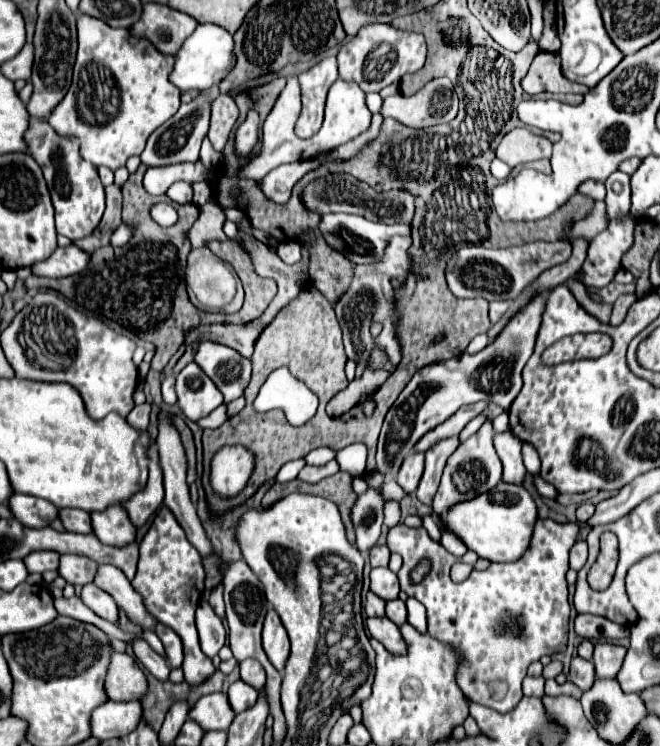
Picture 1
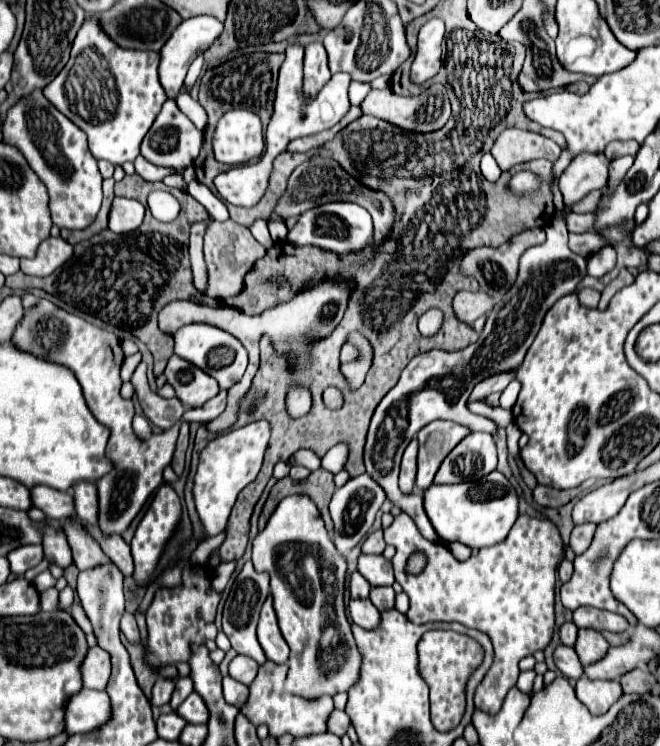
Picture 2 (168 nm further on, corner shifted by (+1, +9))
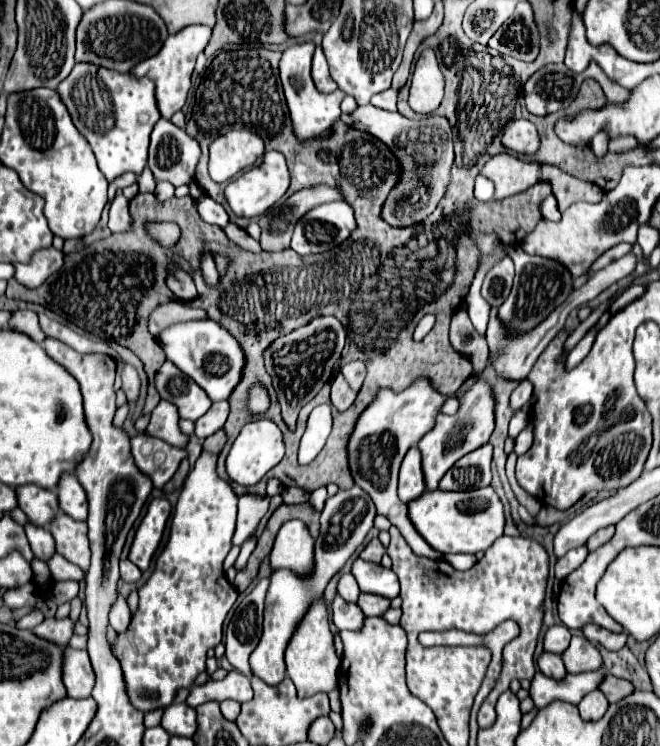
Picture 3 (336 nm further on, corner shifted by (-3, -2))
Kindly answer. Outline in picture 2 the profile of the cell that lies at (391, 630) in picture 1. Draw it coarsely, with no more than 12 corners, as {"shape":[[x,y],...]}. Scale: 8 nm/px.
{"shape":[[349,598],[347,616],[353,624],[373,630],[379,610],[369,600]]}

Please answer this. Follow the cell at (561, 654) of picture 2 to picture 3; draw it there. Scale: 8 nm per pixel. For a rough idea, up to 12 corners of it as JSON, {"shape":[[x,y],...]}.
{"shape":[[543,653],[537,659],[539,669],[551,679],[567,675],[561,655]]}

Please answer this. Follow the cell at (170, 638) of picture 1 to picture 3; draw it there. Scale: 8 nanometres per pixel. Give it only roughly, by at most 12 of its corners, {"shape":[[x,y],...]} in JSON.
{"shape":[[203,451],[117,637],[131,703],[171,705],[237,599],[237,495]]}

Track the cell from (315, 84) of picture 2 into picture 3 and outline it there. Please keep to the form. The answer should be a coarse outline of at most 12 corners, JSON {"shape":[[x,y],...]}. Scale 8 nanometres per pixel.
{"shape":[[323,49],[313,55],[313,81],[321,93],[331,93],[337,83],[329,75]]}

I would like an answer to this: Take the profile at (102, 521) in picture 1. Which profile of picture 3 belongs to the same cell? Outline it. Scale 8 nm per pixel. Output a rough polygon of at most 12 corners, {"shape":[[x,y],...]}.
{"shape":[[73,473],[59,481],[59,505],[87,519],[87,493]]}

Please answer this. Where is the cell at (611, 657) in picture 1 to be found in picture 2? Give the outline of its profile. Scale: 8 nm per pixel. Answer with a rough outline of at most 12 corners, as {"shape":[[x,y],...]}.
{"shape":[[577,630],[573,650],[583,666],[601,660],[609,644],[597,630]]}

